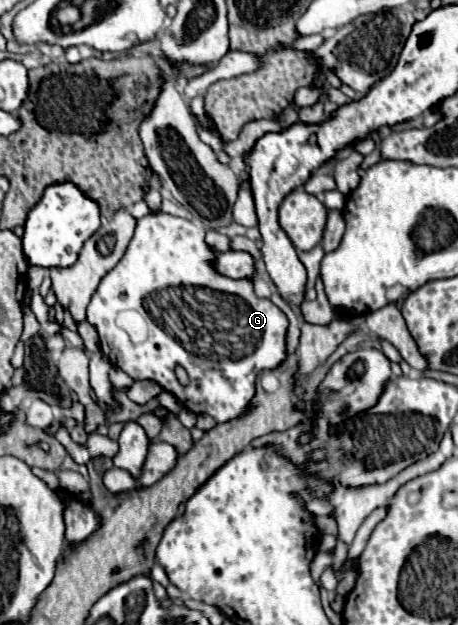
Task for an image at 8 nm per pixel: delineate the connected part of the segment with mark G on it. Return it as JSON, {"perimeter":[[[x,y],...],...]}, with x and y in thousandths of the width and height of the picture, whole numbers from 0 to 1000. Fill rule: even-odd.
{"perimeter":[[[325,341],[325,344],[317,344],[312,350],[303,350],[299,354],[299,363],[295,363],[295,376],[290,376],[290,382],[286,382],[286,389],[282,389],[282,395],[277,395],[277,402],[273,402],[273,408],[264,411],[264,418],[251,424],[251,430],[242,430],[242,437],[234,437],[234,443],[225,443],[225,450],[216,453],[216,462],[207,466],[207,472],[203,472],[203,478],[199,478],[199,485],[194,485],[194,491],[190,491],[190,514],[199,517],[199,520],[207,520],[207,526],[212,526],[212,533],[216,533],[216,558],[221,558],[221,565],[242,578],[242,584],[251,584],[251,587],[260,587],[260,590],[269,590],[286,606],[325,606],[325,610],[338,610],[338,613],[347,613],[360,626],[369,626],[369,629],[378,629],[413,658],[421,658],[421,661],[452,661],[452,664],[461,664],[474,677],[491,677],[491,674],[500,674],[500,670],[513,670],[513,667],[522,667],[522,664],[531,664],[531,661],[539,661],[539,654],[544,654],[544,645],[548,645],[548,638],[552,638],[552,632],[557,632],[557,603],[561,603],[561,597],[566,594],[574,594],[574,590],[600,590],[618,574],[622,574],[622,568],[627,568],[627,562],[622,562],[622,530],[627,530],[627,520],[631,520],[631,514],[627,514],[627,507],[622,507],[622,501],[605,491],[605,488],[596,488],[592,485],[592,478],[574,478],[574,475],[561,475],[557,472],[557,466],[552,466],[552,450],[548,446],[504,446],[504,443],[491,443],[491,440],[483,440],[483,437],[474,437],[469,430],[465,430],[465,424],[461,424],[461,418],[469,414],[469,405],[452,395],[452,389],[448,389],[448,363],[439,360],[439,357],[421,357],[421,354],[408,354],[408,350],[395,350],[395,347],[378,347],[378,344],[365,344],[365,341]],[[417,482],[430,482],[430,491],[439,491],[439,485],[434,482],[456,482],[456,501],[443,501],[443,498],[434,498],[434,494],[421,494],[417,491]],[[430,571],[434,574],[452,574],[456,578],[456,590],[448,594],[448,590],[439,590],[434,587],[434,578],[430,578]],[[386,584],[395,584],[404,594],[408,594],[408,600],[413,600],[413,606],[417,606],[417,613],[408,616],[408,619],[400,619],[400,616],[391,616],[391,610],[386,610],[386,603],[382,603],[382,587]]]}

